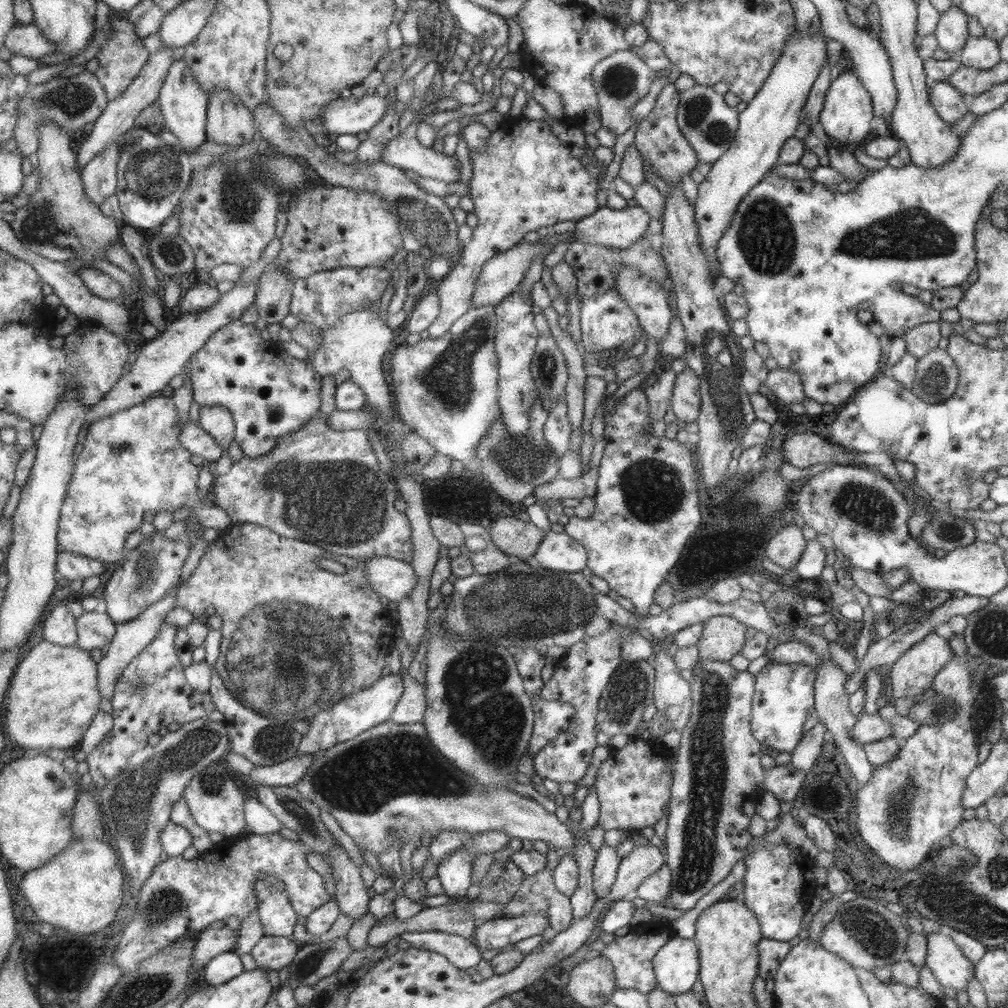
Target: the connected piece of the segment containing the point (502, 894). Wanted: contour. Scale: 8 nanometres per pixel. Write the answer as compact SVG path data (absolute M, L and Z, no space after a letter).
M500 858L492 862L490 869L480 881L478 901L507 904L522 884L522 870L508 858Z

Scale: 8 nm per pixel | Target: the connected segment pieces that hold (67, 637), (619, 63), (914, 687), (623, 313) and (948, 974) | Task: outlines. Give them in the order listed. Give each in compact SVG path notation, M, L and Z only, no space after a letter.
M67 599L60 601L45 618L42 638L59 646L76 644L76 618L67 608Z
M629 49L615 51L599 60L591 70L591 82L597 97L600 126L607 128L615 137L621 136L633 123L632 106L647 94L655 76Z
M934 631L926 634L891 665L888 677L893 698L913 698L927 691L933 684L935 674L948 663L952 654L945 638L938 636Z
M612 288L606 289L601 295L579 299L580 305L580 348L595 354L605 353L608 349L616 349L625 340L637 342L643 331L631 309L622 301Z
M942 932L929 934L925 949L925 964L938 983L956 992L964 990L968 978L974 973L974 966L965 959L955 941Z

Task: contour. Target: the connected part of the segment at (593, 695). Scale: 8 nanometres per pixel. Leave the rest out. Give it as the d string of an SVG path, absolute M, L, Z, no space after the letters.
M613 623L612 628L599 636L584 635L581 640L566 649L565 654L553 662L551 677L542 684L539 697L543 700L559 700L569 703L574 710L574 717L568 727L547 742L532 756L532 766L541 778L549 778L553 782L577 783L587 770L589 758L595 743L596 714L599 698L607 686L607 681L617 665L621 662L619 639L627 633L637 632L632 626L621 626Z

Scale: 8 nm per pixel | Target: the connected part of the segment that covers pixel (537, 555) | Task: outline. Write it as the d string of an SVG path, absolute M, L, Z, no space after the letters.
M545 532L531 559L541 568L568 573L583 570L587 563L587 551L564 532Z

